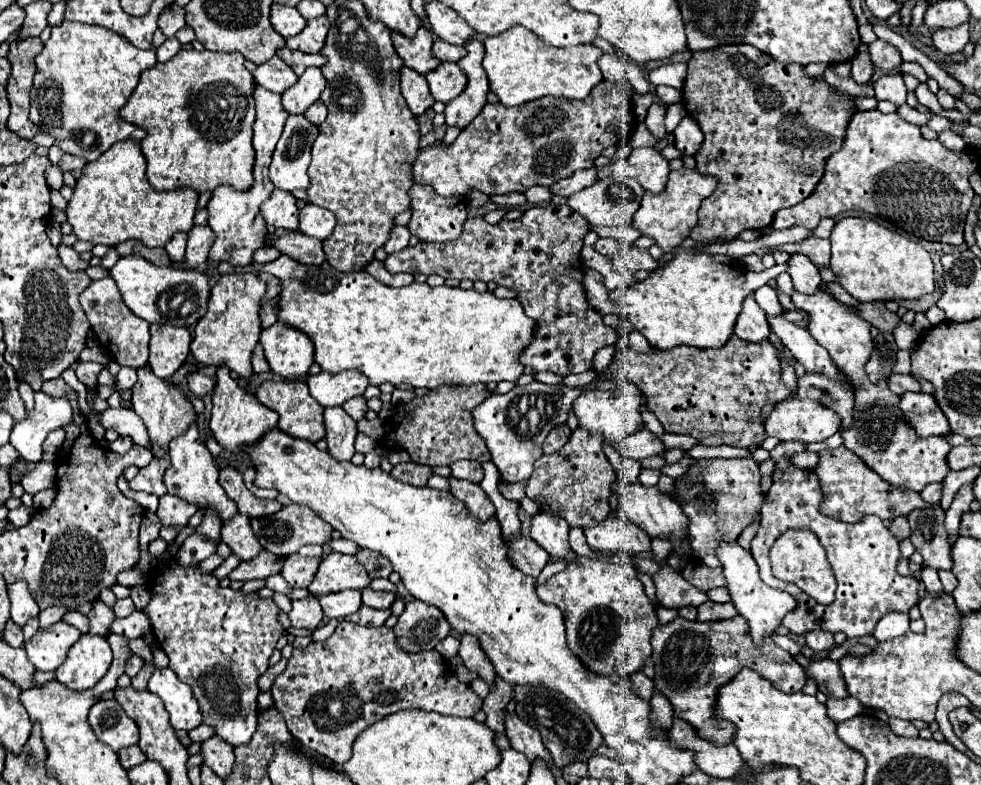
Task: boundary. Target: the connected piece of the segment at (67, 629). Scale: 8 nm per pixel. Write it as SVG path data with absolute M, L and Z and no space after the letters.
M58 621L48 629L38 631L32 639L24 641L24 651L38 671L56 671L80 635L82 633L76 627Z

